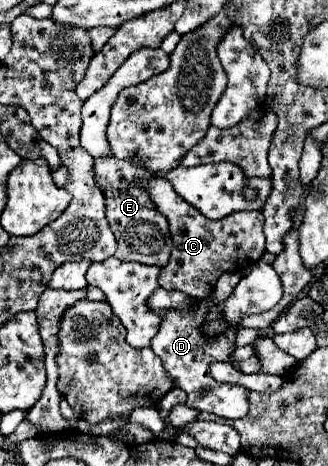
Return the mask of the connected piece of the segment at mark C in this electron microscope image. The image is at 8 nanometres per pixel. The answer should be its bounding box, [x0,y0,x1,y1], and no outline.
[141,178,265,300]

